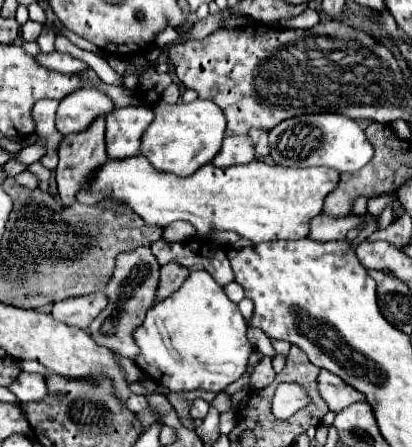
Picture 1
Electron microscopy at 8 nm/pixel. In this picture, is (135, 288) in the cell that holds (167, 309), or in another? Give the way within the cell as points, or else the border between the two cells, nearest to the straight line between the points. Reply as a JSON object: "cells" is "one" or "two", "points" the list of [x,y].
{"cells":"two","points":[[133,334],[133,331],[138,326],[141,326],[141,323],[144,323],[145,315],[148,313],[148,310],[153,306],[153,303],[155,302]]}

